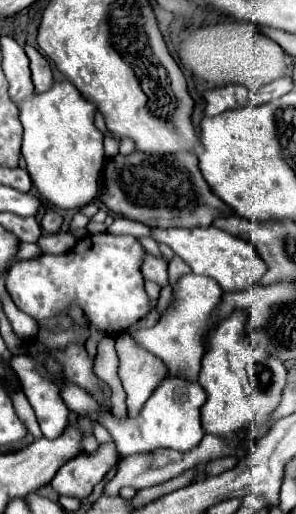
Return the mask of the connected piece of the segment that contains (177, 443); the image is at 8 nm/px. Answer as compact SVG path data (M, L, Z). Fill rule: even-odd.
M177 376L163 378L163 382L155 388L155 392L143 404L141 412L135 418L127 416L121 422L103 404L99 404L91 394L87 394L75 384L65 384L65 388L61 390L61 398L67 404L67 408L77 412L79 416L99 414L99 424L103 424L109 430L121 456L131 456L135 452L149 452L155 448L173 448L179 452L187 452L195 444L199 444L205 434L199 420L199 410L203 402L207 402L207 392L199 386L199 382L191 382L185 378L177 378Z

